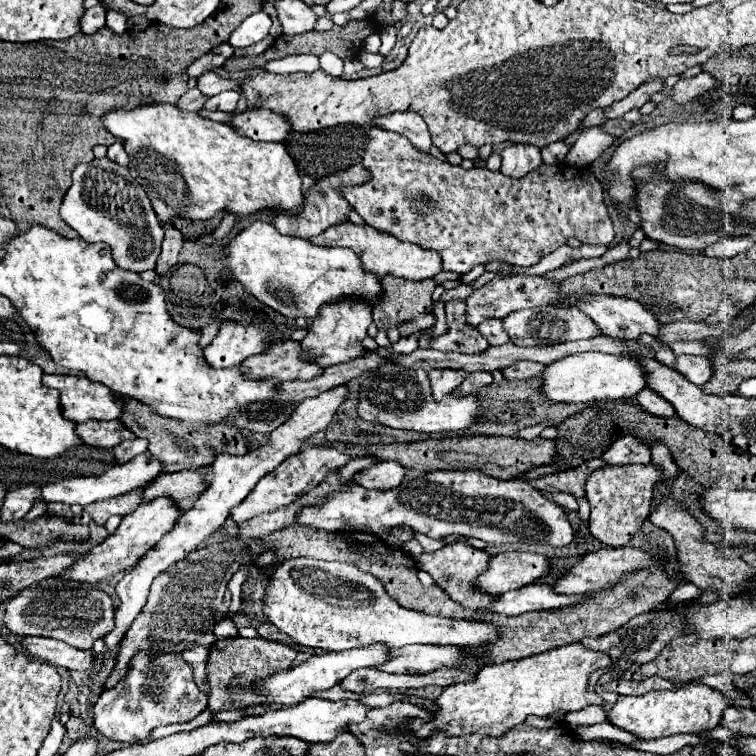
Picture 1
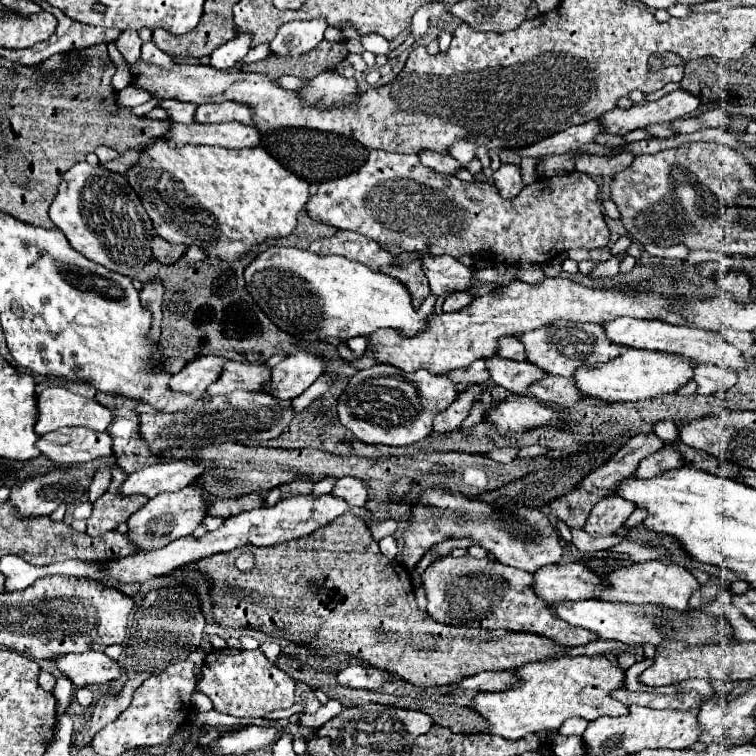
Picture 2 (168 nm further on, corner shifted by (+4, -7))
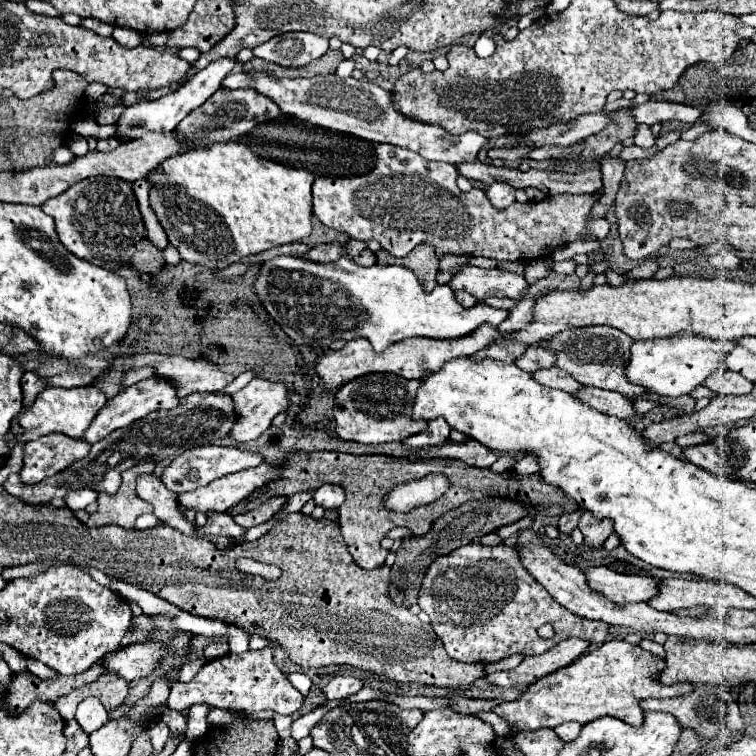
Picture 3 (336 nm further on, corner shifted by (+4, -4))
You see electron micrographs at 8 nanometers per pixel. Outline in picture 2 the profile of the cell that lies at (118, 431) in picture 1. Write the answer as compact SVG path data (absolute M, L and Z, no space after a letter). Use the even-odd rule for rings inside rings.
M61 427L37 441L39 451L55 463L87 463L113 457L113 441L109 433L87 431L87 427Z

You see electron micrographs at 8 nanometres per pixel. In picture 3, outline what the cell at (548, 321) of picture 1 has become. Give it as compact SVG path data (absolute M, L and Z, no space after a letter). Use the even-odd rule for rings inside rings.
M593 326L593 328L567 328L563 334L557 336L557 362L555 366L571 374L579 384L595 386L603 390L615 390L627 398L635 398L647 392L643 386L635 386L625 376L625 368L629 364L631 356L631 344L633 340L627 338L623 332L615 328L605 326Z

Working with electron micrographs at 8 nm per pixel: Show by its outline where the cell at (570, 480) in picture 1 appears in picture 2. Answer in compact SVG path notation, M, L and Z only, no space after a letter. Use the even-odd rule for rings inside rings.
M655 433L631 437L631 439L613 455L613 459L611 459L609 463L605 463L605 465L599 467L599 469L593 469L593 471L591 471L575 489L571 489L567 495L561 495L561 497L553 499L553 501L549 503L551 513L553 513L555 517L563 519L571 529L581 529L581 527L585 525L585 521L587 521L589 511L593 509L593 505L595 505L601 497L605 497L609 491L613 491L623 479L627 479L629 475L633 475L635 467L639 465L639 461L641 461L643 457L647 457L647 455L659 451L663 445L665 445L665 443L659 441L659 437L657 437Z

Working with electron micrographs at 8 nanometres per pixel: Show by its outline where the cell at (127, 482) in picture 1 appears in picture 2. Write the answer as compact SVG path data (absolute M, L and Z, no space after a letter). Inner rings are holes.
M169 461L169 463L157 463L149 467L141 467L135 473L127 475L123 485L119 485L119 495L131 497L131 495L147 495L155 497L159 493L169 491L181 491L193 479L197 479L203 473L205 465L195 461Z

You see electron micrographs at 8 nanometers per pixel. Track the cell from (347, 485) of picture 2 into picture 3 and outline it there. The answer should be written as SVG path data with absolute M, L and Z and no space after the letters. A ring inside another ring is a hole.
M323 484L321 488L315 490L313 500L315 500L317 506L321 506L321 508L325 508L325 510L331 510L331 508L339 508L339 506L343 504L345 492L343 492L343 488L339 488L339 486Z

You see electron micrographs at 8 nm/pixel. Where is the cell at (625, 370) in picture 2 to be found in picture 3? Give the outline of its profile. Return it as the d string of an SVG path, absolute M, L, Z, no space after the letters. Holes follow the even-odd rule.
M699 336L639 340L631 346L631 362L627 366L627 376L633 384L645 386L659 396L691 394L691 390L701 386L711 372L725 370L725 358L735 346L735 340L705 340Z

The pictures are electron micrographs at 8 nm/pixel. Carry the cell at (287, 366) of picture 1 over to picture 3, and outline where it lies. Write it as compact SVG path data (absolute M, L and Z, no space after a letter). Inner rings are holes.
M131 354L131 356L115 356L111 358L111 366L123 366L123 368L143 368L149 366L155 370L155 376L165 380L165 382L173 382L175 384L175 392L179 398L191 394L191 392L213 392L213 390L221 390L225 388L233 376L223 374L217 364L207 362L207 360L187 360L183 356L167 356L167 354Z

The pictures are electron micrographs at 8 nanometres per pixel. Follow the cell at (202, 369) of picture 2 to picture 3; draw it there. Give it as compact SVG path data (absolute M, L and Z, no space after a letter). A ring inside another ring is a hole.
M159 378L141 380L141 382L137 382L135 386L129 386L129 388L125 388L123 392L119 392L119 396L107 400L107 404L101 408L103 412L99 412L99 414L95 416L95 420L91 422L91 426L83 432L81 440L87 442L87 444L95 444L95 442L103 440L107 434L111 434L113 430L123 428L123 426L127 426L127 424L131 424L131 422L135 422L135 420L141 420L143 416L147 416L149 412L155 412L155 410L159 410L159 408L165 408L165 410L175 408L175 404L179 404L179 398L175 396L173 384L167 384L167 382L159 380Z

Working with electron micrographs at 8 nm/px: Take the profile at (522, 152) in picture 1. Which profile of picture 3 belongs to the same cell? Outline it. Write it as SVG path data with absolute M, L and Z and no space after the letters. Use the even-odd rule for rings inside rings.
M503 182L491 184L485 194L487 194L491 206L497 210L503 210L503 208L511 206L511 202L515 202L515 188L511 188L509 184L503 184Z

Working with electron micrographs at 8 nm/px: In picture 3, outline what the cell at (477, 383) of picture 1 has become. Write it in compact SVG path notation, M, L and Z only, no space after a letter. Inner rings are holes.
M429 420L429 426L427 430L411 436L411 438L405 438L401 440L401 444L405 448L425 448L425 446L439 446L439 444L445 444L447 438L449 438L449 432L451 428L447 428L447 422L445 420Z

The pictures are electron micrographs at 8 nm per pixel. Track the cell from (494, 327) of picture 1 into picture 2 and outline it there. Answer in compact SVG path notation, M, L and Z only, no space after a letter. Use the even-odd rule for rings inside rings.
M501 337L499 339L499 349L497 355L505 359L515 359L515 361L525 361L525 351L523 345L515 337Z

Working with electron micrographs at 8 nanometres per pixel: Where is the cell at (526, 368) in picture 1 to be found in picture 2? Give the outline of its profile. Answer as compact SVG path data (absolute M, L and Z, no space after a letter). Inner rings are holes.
M545 373L541 381L531 383L527 395L535 395L535 399L539 401L553 401L557 405L573 405L581 397L569 377L559 377L551 373Z

